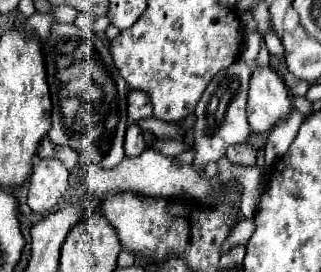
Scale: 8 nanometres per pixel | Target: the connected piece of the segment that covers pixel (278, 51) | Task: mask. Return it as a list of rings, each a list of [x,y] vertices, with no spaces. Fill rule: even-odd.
[[[272,28],[264,34],[264,42],[266,42],[272,56],[282,56],[282,42],[280,42],[280,38],[276,36],[276,32]]]

